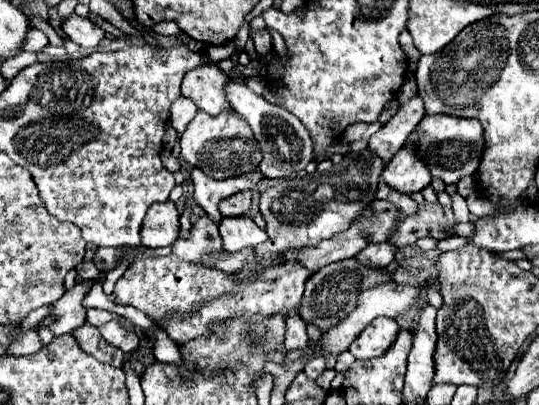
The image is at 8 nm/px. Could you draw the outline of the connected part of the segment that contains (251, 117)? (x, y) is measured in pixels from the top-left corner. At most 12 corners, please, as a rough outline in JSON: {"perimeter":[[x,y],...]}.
{"perimeter":[[228,82],[230,104],[260,146],[260,172],[284,180],[312,160],[288,110]]}

